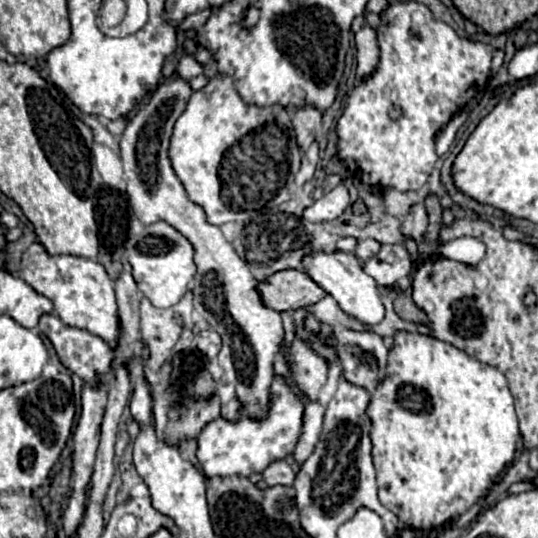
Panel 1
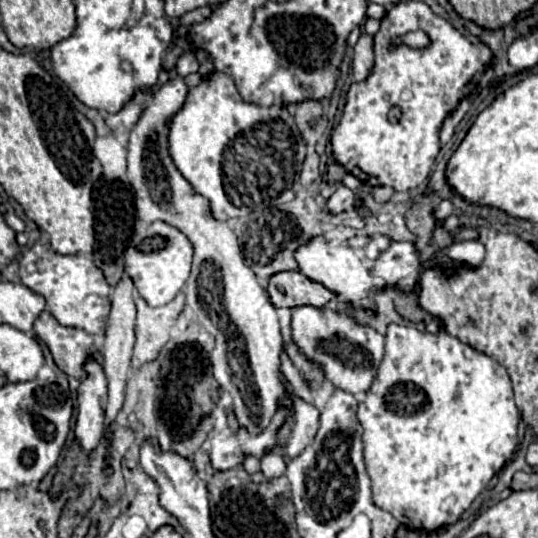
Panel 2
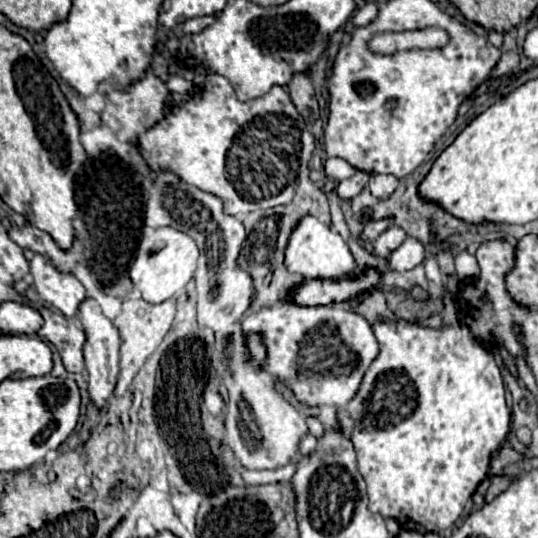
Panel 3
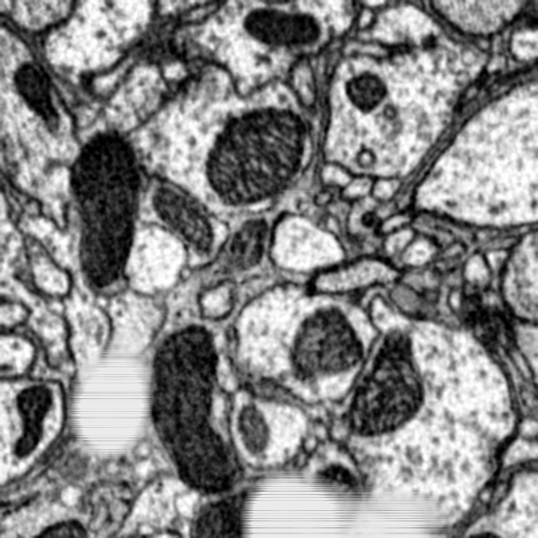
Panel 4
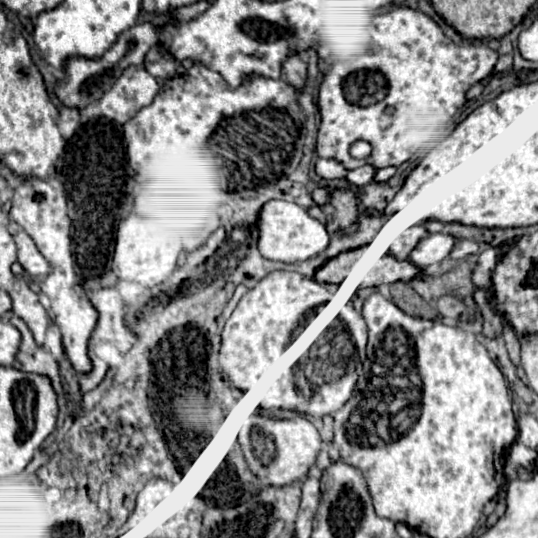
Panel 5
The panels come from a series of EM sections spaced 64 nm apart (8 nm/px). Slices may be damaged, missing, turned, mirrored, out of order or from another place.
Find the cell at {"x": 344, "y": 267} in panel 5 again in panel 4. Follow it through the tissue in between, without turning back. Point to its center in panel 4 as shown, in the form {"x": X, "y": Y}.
{"x": 357, "y": 277}

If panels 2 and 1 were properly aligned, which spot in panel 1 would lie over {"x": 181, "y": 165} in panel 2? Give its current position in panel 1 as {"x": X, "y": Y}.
{"x": 175, "y": 169}

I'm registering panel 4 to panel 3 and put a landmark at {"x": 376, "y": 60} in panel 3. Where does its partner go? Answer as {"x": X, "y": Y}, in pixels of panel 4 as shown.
{"x": 378, "y": 67}

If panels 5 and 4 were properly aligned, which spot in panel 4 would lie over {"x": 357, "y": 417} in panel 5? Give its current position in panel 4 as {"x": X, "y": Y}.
{"x": 351, "y": 410}

